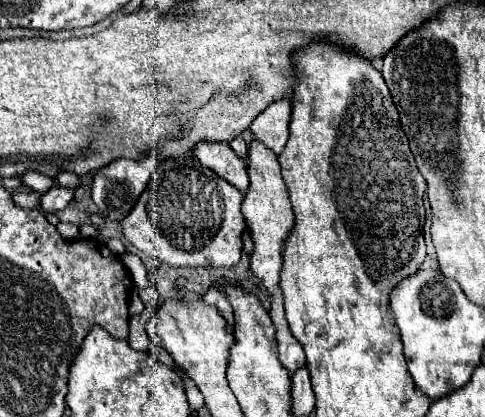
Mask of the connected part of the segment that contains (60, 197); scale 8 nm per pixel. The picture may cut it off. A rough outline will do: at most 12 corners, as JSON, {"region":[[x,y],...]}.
{"region":[[52,187],[42,195],[42,211],[56,213],[74,199],[74,189]]}

